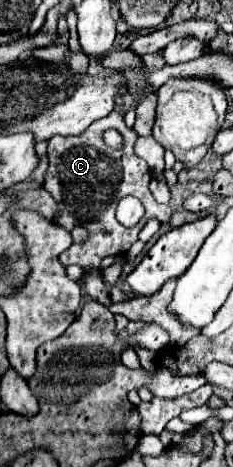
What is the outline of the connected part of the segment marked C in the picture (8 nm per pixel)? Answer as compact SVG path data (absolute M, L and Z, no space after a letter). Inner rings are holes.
M120 97L116 101L114 113L108 117L102 117L90 125L80 135L74 137L52 137L48 141L48 169L44 173L44 189L56 199L58 203L58 215L54 215L54 223L58 227L64 227L66 231L72 231L74 227L84 227L88 231L88 241L84 243L72 243L66 251L60 253L58 261L62 265L80 265L84 269L98 271L98 265L108 255L126 255L130 245L138 239L140 229L144 223L152 217L156 217L160 223L168 221L172 211L170 205L160 205L152 197L148 183L150 183L150 167L144 159L140 159L134 153L134 141L136 133L134 129L128 129L124 123L124 117L120 115ZM108 129L116 129L124 137L122 149L112 149L104 143L102 133ZM132 195L142 201L144 205L144 217L134 227L124 227L114 217L116 205L122 197Z

